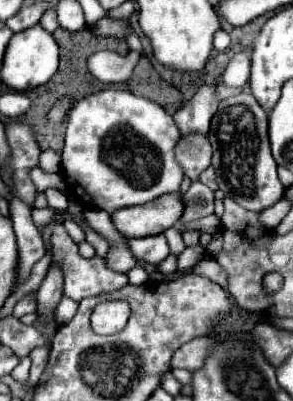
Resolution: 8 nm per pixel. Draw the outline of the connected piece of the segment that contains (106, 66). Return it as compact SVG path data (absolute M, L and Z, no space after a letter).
M101 50L87 58L87 68L89 74L103 84L121 84L133 76L139 58L137 51L129 51L125 56L121 56L111 50Z

